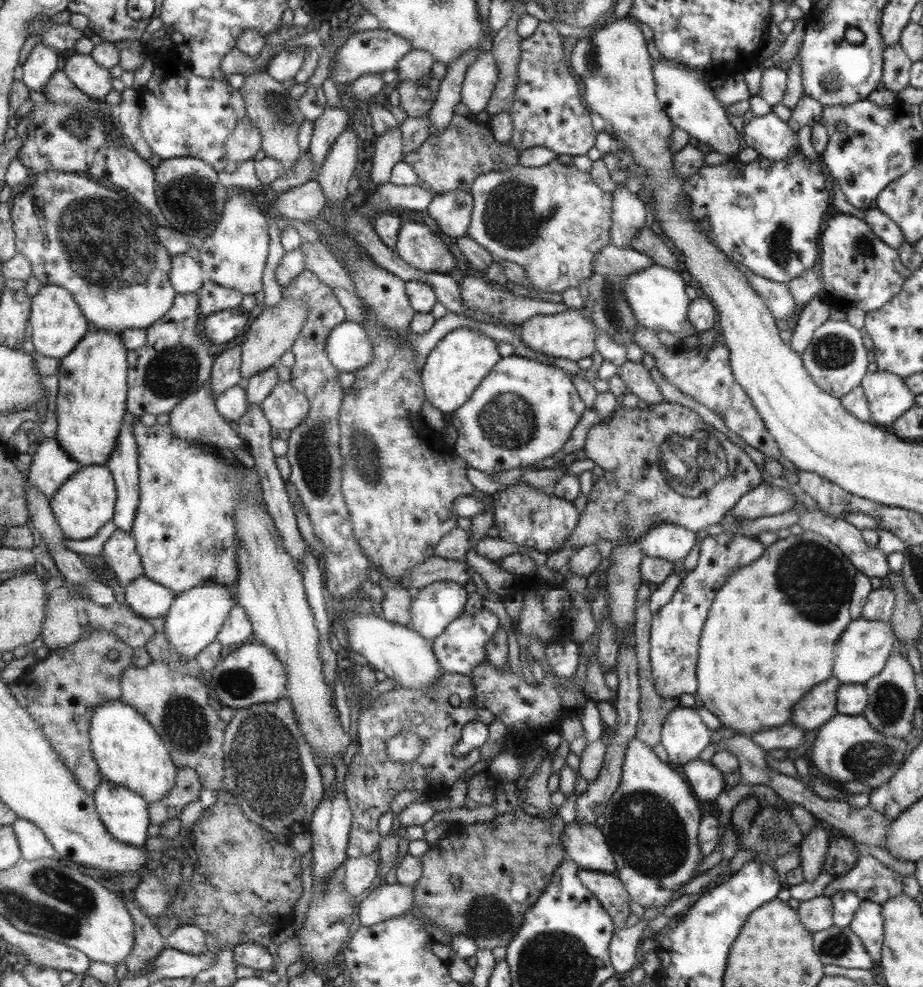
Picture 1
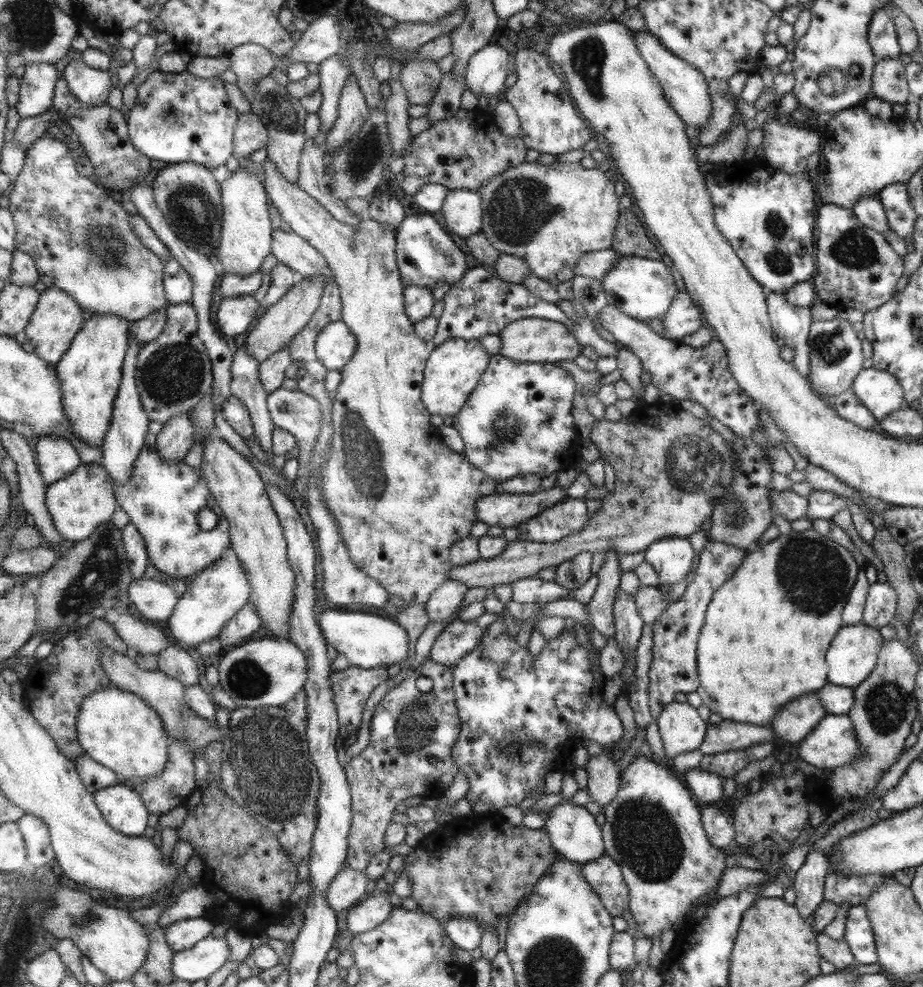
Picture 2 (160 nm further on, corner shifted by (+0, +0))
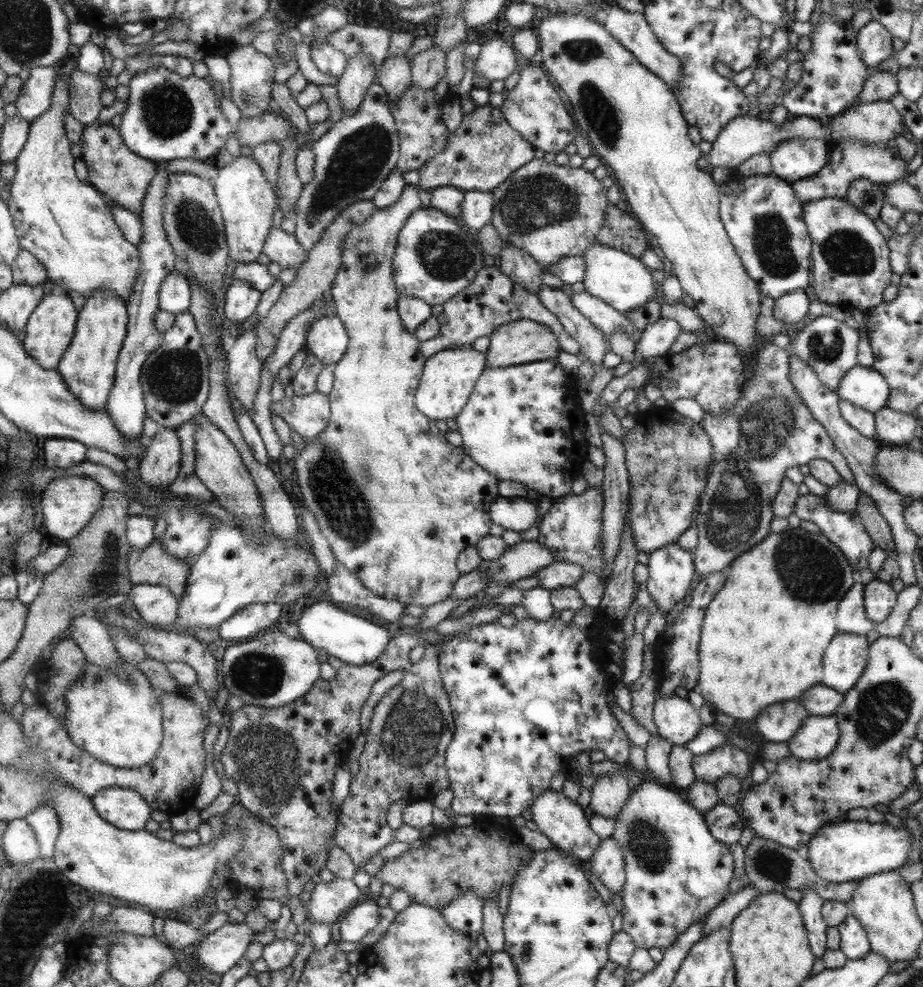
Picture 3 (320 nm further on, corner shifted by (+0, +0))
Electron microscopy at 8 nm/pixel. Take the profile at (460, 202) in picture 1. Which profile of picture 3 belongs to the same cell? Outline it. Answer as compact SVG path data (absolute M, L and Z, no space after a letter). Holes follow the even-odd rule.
M463 191L463 203L459 205L458 221L469 226L469 229L479 230L491 221L493 213L493 198L490 192Z

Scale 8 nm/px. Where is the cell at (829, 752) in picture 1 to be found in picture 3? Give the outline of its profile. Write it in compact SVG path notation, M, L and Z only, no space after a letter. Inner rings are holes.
M809 716L796 735L787 740L791 757L802 761L819 761L837 746L840 724L835 716Z

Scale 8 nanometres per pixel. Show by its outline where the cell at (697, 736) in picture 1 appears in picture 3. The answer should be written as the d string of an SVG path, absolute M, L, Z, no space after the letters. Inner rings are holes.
M665 696L665 698L656 698L653 703L653 723L659 737L671 742L673 745L683 745L693 740L700 733L701 724L699 716L691 710L689 702L679 698L679 696Z

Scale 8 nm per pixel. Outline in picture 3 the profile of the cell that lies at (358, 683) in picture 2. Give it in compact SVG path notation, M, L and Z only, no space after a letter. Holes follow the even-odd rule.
M498 605L491 608L482 607L463 614L459 619L446 618L436 626L433 636L416 629L412 634L397 635L392 638L390 645L385 648L385 652L377 661L363 666L343 664L337 671L335 679L328 682L321 679L304 698L277 708L243 704L238 711L234 712L229 729L230 736L219 760L224 766L227 778L237 786L238 797L243 807L247 807L251 813L259 816L263 822L271 825L280 834L284 847L284 873L288 877L289 894L293 898L301 896L303 886L313 880L315 874L319 875L322 868L325 868L329 860L330 846L336 844L338 816L334 813L331 802L334 798L337 769L353 750L355 740L359 740L361 736L361 714L367 700L371 697L375 684L390 672L409 671L413 666L411 652L415 646L426 646L436 637L453 636L468 626L497 621L501 614L503 614L503 609Z

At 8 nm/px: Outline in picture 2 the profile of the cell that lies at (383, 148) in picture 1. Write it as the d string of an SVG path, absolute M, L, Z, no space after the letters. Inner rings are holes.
M389 78L387 83L392 90L386 99L386 111L388 112L390 135L394 144L394 157L403 157L411 136L409 134L409 122L411 122L409 108L411 108L412 102L409 100L400 78L397 80Z

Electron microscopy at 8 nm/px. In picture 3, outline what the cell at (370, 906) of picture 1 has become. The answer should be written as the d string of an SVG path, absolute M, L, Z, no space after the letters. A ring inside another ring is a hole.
M371 900L358 903L338 924L342 941L359 944L379 924L379 906Z

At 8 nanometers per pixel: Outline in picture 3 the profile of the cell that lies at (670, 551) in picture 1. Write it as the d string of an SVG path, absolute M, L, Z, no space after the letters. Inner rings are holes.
M677 543L662 546L648 554L648 577L644 588L650 595L654 605L660 612L671 612L676 602L681 602L685 598L687 586L691 584L693 571L695 568L691 553L681 549Z

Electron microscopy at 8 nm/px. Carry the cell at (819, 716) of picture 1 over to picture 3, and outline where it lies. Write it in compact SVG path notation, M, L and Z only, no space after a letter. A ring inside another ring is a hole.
M779 702L769 706L765 714L755 718L755 728L769 742L785 742L796 735L809 714L797 702Z

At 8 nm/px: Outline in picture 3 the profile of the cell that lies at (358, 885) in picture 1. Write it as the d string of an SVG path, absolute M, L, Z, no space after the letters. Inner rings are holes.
M336 878L331 882L321 881L315 885L308 904L311 926L313 923L337 925L344 911L349 911L361 896L359 886L353 879Z

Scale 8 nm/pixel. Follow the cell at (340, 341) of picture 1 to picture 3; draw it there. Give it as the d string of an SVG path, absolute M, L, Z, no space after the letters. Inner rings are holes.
M336 315L319 318L312 324L306 336L306 348L324 364L334 366L347 352L350 334L345 323Z

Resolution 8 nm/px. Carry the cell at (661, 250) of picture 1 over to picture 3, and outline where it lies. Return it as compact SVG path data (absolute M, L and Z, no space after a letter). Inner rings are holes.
M609 204L605 220L596 234L596 243L627 252L640 258L647 248L645 234L640 224L628 211L621 211Z

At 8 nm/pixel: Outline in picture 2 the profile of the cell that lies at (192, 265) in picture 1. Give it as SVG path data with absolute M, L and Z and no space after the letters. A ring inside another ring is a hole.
M172 257L165 260L164 287L169 304L191 303L194 295L193 279L184 266Z

